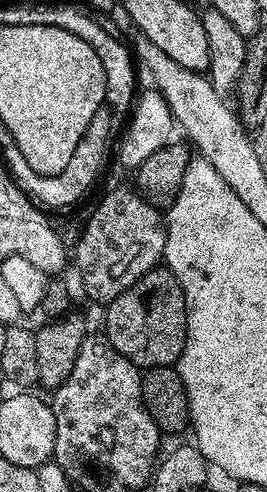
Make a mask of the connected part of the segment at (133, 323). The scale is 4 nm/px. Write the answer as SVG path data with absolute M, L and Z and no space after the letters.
M152 268L147 274L143 274L143 278L139 278L131 287L123 290L123 294L104 305L103 312L104 339L135 367L148 370L176 365L185 345L187 318L183 290L169 268Z

